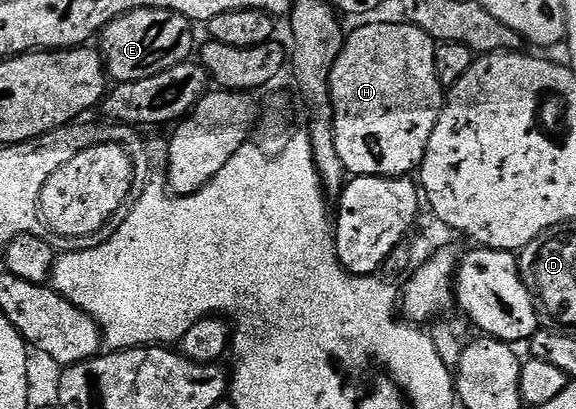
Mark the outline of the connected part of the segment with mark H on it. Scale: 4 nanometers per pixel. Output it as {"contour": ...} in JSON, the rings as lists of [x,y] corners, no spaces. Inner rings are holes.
{"contour":[[[372,22],[369,26],[360,26],[349,33],[344,40],[344,47],[332,69],[332,103],[334,104],[334,140],[338,144],[338,156],[342,156],[342,164],[352,176],[371,176],[373,178],[398,178],[408,176],[419,167],[426,152],[426,144],[430,144],[430,136],[434,132],[434,124],[444,106],[445,87],[438,84],[438,76],[434,76],[434,52],[437,43],[422,28],[400,22]]]}

